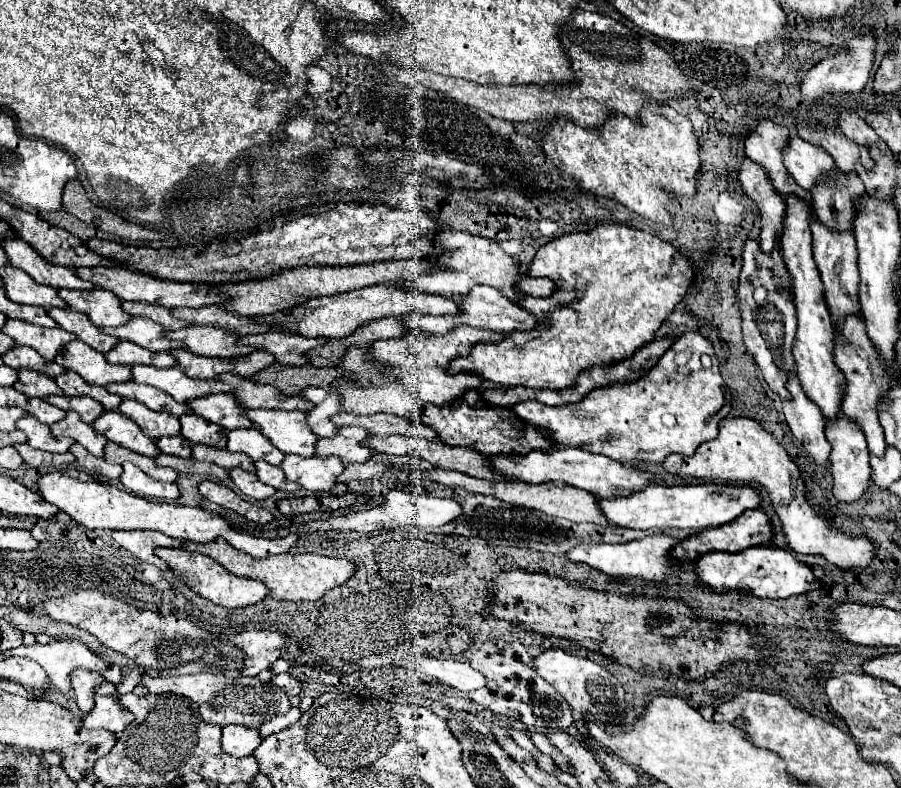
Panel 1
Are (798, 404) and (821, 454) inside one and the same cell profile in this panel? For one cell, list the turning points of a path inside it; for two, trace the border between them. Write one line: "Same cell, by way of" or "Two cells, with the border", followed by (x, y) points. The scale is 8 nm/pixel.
Same cell, by way of (814, 429)

